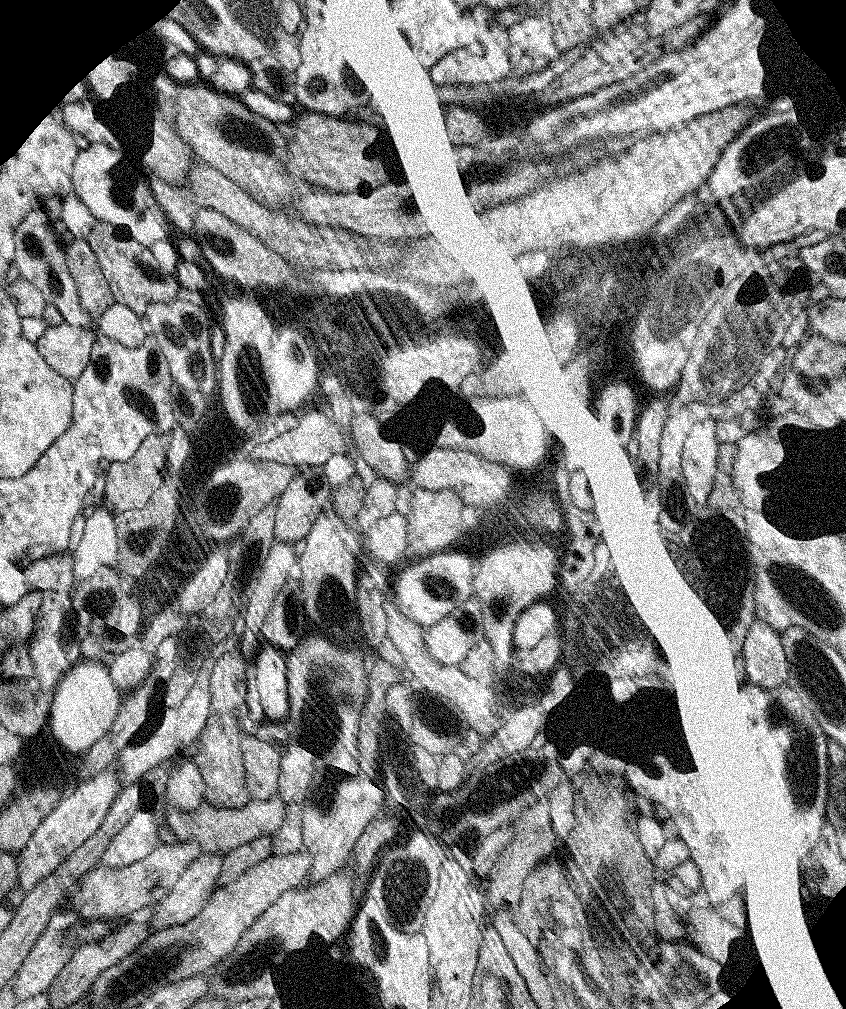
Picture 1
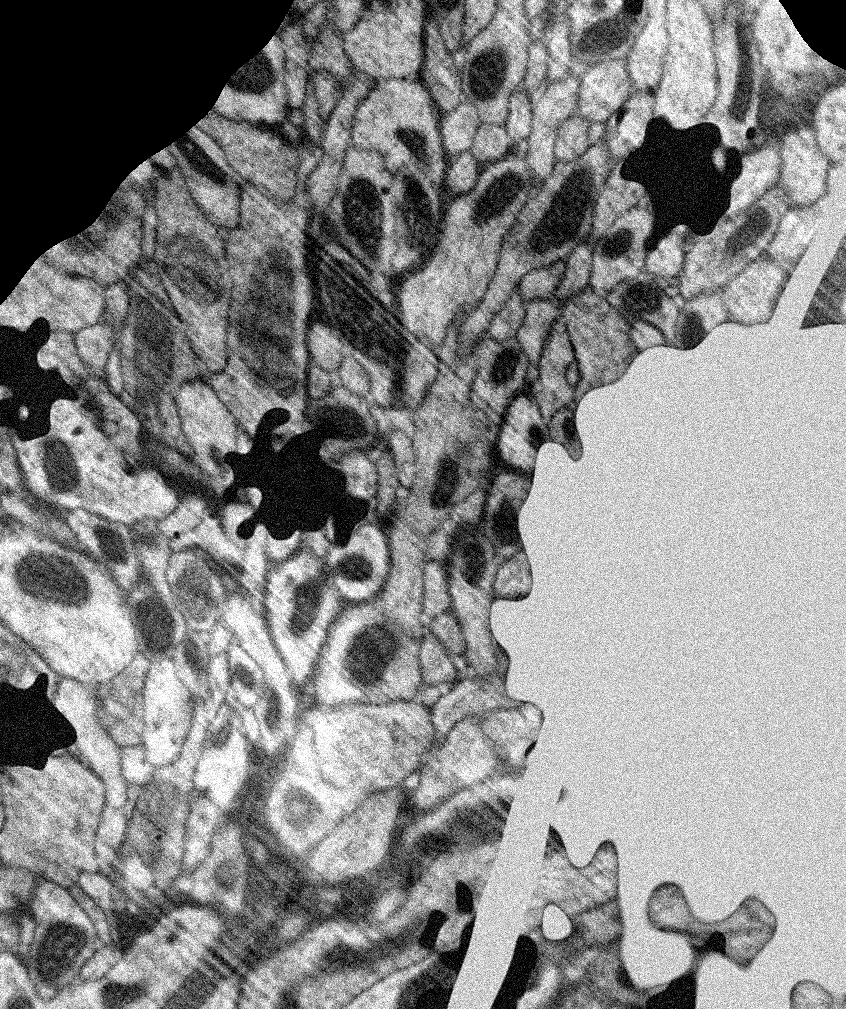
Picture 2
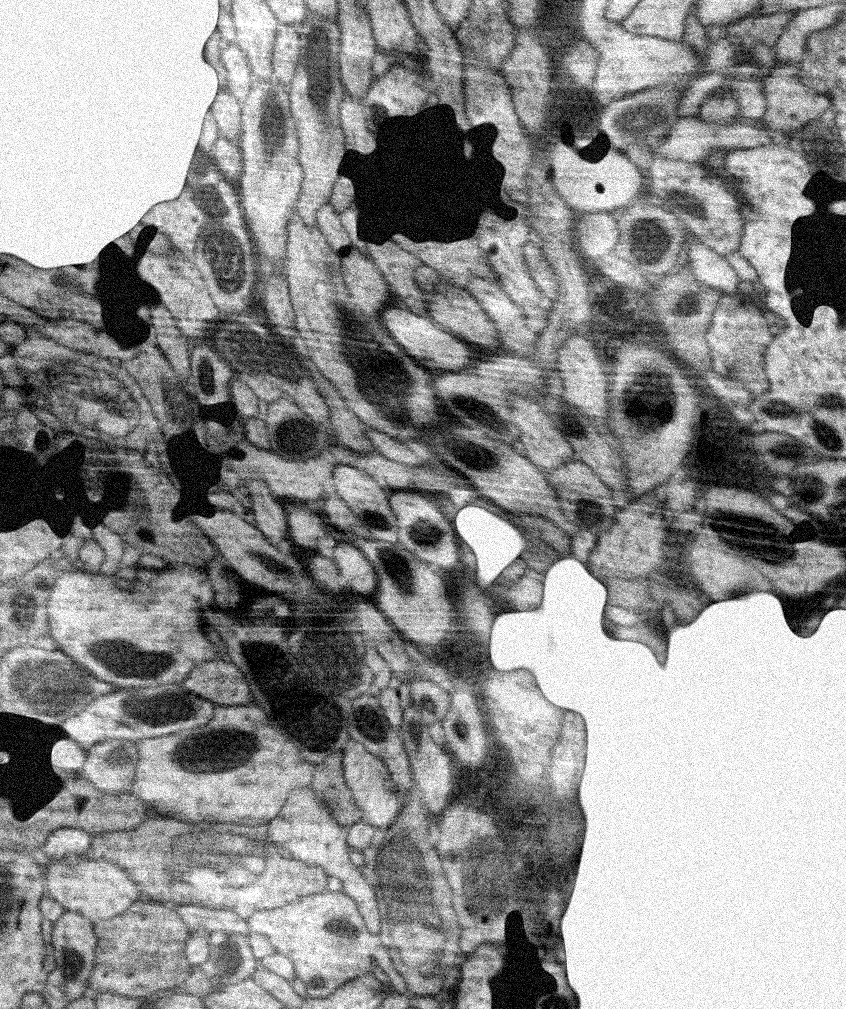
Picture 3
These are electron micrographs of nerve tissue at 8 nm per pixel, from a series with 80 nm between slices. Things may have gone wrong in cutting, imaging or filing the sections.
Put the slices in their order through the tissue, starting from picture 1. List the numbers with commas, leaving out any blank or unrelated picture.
1, 3, 2

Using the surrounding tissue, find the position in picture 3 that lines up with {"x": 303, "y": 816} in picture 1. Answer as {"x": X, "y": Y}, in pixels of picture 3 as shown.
{"x": 333, "y": 240}

